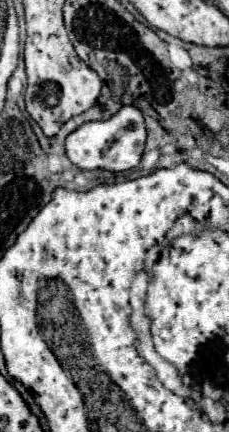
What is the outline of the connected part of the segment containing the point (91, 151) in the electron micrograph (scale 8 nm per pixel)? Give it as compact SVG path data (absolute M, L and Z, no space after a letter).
M121 106L117 114L113 114L109 120L95 120L95 122L85 122L77 130L73 130L67 136L65 148L69 160L81 168L81 170L93 170L93 168L103 168L111 172L121 172L135 168L141 160L143 146L147 140L147 130L145 130L145 120L143 114L137 106Z

